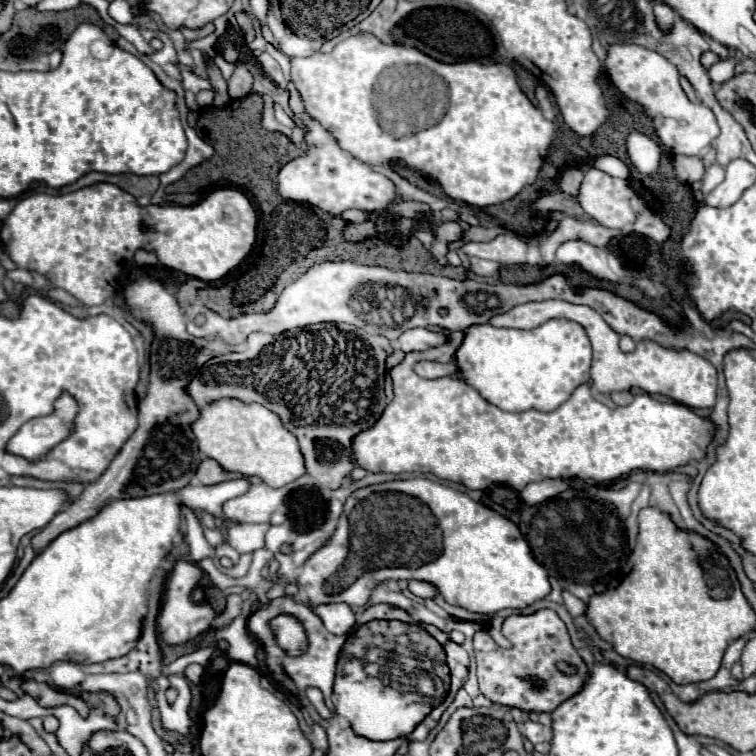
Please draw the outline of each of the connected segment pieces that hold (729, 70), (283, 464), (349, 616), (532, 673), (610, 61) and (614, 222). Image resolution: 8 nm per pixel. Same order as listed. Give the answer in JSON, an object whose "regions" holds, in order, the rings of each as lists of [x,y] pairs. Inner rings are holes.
{"regions":[[[[742,54],[736,56],[736,58],[738,58],[738,60],[722,60],[722,62],[716,62],[716,64],[708,70],[710,82],[712,82],[714,86],[718,86],[718,84],[730,80],[730,78],[734,76],[734,68],[736,68],[736,64],[740,64],[740,62],[746,60]]],[[[218,400],[218,404],[210,404],[200,410],[200,418],[194,422],[194,434],[198,438],[200,452],[218,460],[222,468],[244,476],[258,476],[272,488],[282,488],[306,472],[296,436],[284,428],[278,414],[270,412],[262,404]]],[[[322,604],[322,608],[314,608],[314,612],[320,616],[326,630],[336,636],[348,634],[356,624],[356,616],[348,604]]],[[[538,610],[530,616],[508,616],[504,622],[504,634],[510,642],[514,642],[510,650],[496,646],[492,636],[485,630],[478,630],[473,638],[479,689],[490,701],[526,712],[554,712],[586,682],[588,666],[572,646],[566,624],[554,610]],[[562,660],[574,664],[578,672],[565,675],[556,670],[556,662]],[[534,680],[544,681],[542,692],[534,692],[530,684],[526,684],[526,681]]],[[[610,44],[604,60],[604,70],[616,88],[630,100],[640,102],[654,120],[660,142],[682,156],[700,156],[720,134],[714,114],[704,104],[692,104],[680,88],[678,70],[656,52],[638,44]]],[[[586,170],[576,200],[584,208],[586,216],[594,218],[606,228],[622,228],[636,220],[636,212],[630,206],[634,190],[628,180],[616,180],[600,170]]]]}

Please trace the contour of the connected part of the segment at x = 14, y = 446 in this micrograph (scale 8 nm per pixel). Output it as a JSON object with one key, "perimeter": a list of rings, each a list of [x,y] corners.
{"perimeter":[[[62,392],[54,402],[52,414],[32,418],[20,426],[20,430],[8,440],[6,452],[30,462],[46,460],[48,452],[72,434],[76,414],[78,402],[68,392]]]}

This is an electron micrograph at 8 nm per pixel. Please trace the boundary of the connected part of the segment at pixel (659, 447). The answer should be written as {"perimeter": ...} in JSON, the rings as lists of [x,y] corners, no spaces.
{"perimeter":[[[450,332],[444,344],[424,352],[408,352],[404,360],[390,370],[394,400],[388,402],[376,424],[352,438],[352,460],[356,466],[372,474],[434,474],[442,480],[464,484],[470,490],[486,490],[490,484],[506,484],[520,492],[526,484],[546,478],[594,478],[596,482],[614,482],[634,470],[668,472],[690,460],[700,460],[706,454],[706,446],[712,440],[712,424],[696,416],[688,406],[676,402],[658,402],[650,394],[634,396],[634,402],[628,406],[608,408],[592,396],[588,384],[582,384],[562,406],[552,412],[526,410],[514,414],[490,404],[460,378],[424,380],[414,372],[414,364],[418,360],[456,362],[456,350],[462,346],[462,340],[464,332]]]}

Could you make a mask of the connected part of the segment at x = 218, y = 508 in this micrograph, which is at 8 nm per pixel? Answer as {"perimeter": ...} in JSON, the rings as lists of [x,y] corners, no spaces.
{"perimeter":[[[246,478],[228,480],[214,486],[198,486],[198,510],[224,520],[226,516],[222,514],[222,504],[230,498],[246,494],[248,488],[250,488],[250,482]]]}

